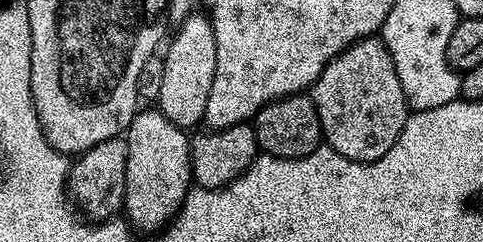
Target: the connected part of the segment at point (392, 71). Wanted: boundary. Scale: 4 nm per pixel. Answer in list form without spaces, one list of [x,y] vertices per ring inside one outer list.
[[[378,35],[360,39],[336,55],[314,80],[312,96],[325,144],[349,161],[375,161],[388,155],[408,116],[396,63]]]

